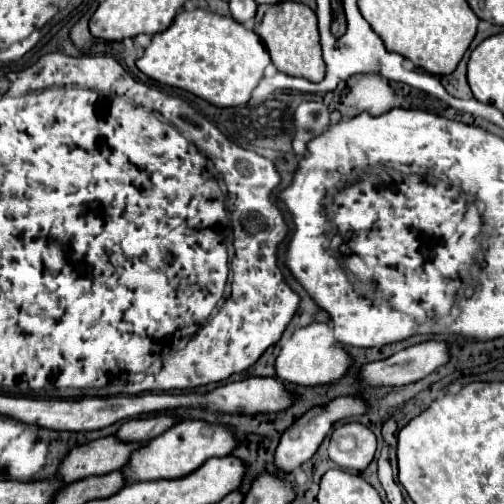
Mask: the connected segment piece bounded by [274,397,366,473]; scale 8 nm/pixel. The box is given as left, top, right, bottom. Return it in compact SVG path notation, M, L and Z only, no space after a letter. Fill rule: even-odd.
M338 397L334 401L330 401L326 407L314 407L312 411L308 411L304 417L300 417L290 429L284 431L278 447L276 447L276 453L274 453L274 467L278 469L278 473L292 473L294 469L298 469L304 461L308 461L318 445L324 441L324 437L328 435L330 427L344 419L344 417L350 417L350 415L362 415L366 411L366 405L360 401L360 399L352 399L352 397Z

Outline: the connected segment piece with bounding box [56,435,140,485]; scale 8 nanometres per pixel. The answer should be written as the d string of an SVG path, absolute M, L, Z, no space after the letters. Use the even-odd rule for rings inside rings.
M114 435L90 441L86 445L74 447L60 463L58 477L62 477L64 485L70 485L74 481L92 477L92 475L106 475L112 471L118 471L122 465L126 465L130 453L138 449L140 445L126 445L120 443Z

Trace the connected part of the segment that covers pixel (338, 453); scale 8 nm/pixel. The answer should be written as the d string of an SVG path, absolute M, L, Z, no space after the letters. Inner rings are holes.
M356 421L346 423L346 425L338 427L330 437L328 455L342 469L362 471L370 465L370 461L374 459L374 453L376 453L376 437L362 423L356 423ZM346 435L354 439L354 449L350 449L350 451L342 451L342 447L338 445L340 439L346 437Z

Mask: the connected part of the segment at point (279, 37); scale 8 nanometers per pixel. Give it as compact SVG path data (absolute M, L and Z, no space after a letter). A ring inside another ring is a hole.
M282 1L276 5L260 5L258 13L254 17L252 31L258 33L266 49L272 57L272 63L278 71L294 77L304 77L308 81L322 81L324 79L324 61L322 61L322 51L320 51L320 41L318 41L318 25L316 25L316 13L296 1Z

